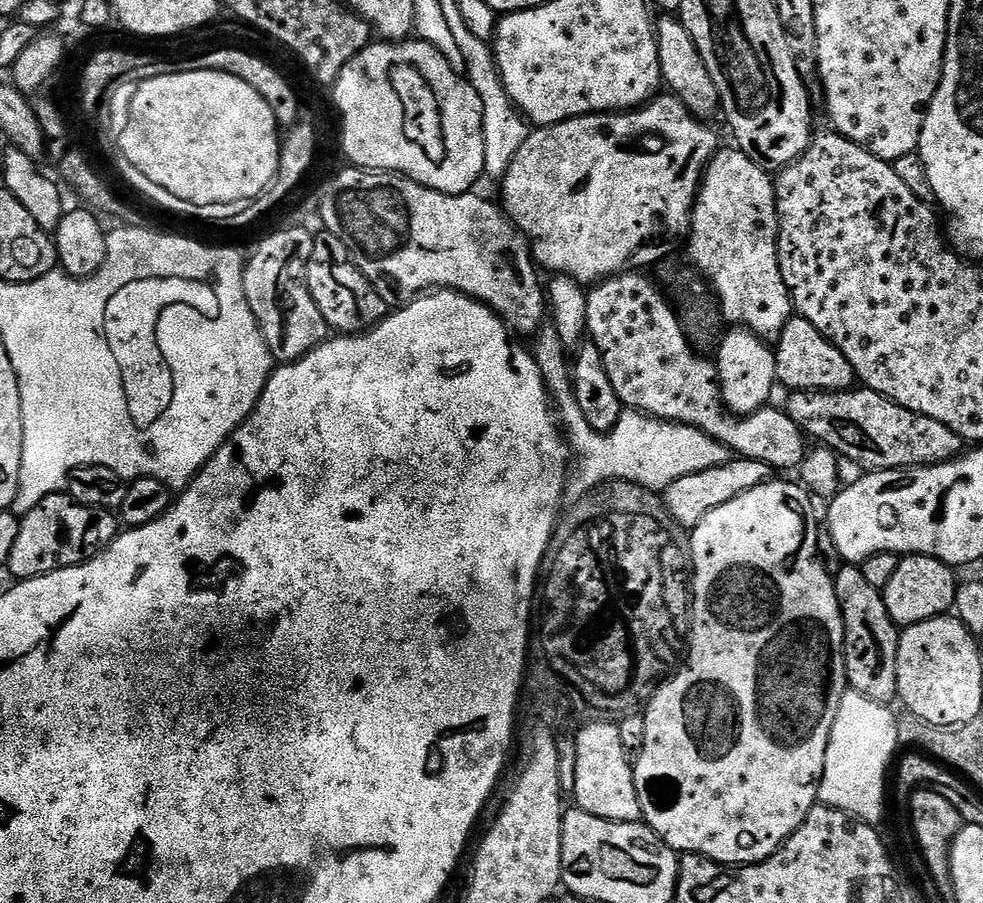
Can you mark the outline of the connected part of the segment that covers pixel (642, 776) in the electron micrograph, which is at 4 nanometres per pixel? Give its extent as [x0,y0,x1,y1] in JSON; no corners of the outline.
[632,478,850,866]

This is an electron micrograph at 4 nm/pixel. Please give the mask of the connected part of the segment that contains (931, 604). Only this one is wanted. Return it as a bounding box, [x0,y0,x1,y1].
[882,556,957,629]

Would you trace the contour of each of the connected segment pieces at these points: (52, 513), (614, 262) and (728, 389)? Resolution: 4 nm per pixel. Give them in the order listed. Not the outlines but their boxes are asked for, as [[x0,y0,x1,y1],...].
[[7,492,122,581],[502,94,722,286],[714,327,778,418]]

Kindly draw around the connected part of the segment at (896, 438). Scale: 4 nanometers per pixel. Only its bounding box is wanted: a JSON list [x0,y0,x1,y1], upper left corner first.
[788,386,965,472]

